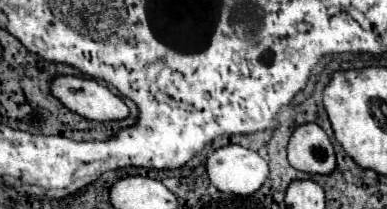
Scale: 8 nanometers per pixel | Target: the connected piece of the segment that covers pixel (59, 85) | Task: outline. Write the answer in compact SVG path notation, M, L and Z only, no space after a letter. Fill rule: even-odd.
M58 77L52 83L52 95L70 111L92 121L118 121L130 113L128 105L106 85L86 77Z

